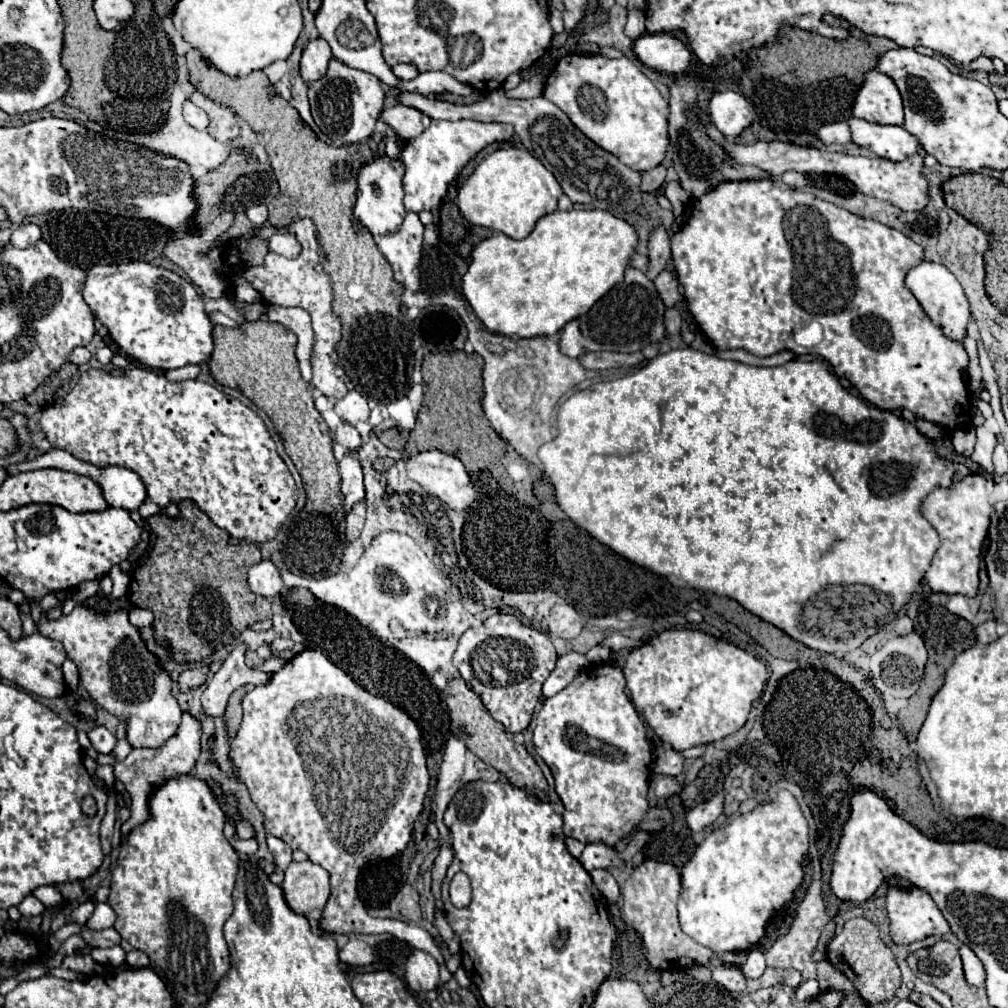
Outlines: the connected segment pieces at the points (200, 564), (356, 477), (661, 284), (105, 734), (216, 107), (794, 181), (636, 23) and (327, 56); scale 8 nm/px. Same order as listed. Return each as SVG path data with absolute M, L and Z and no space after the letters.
M193 502L179 504L181 516L171 520L167 516L151 516L147 522L157 536L157 542L147 558L147 562L133 574L129 598L135 606L147 608L155 614L155 636L165 640L177 662L199 662L209 658L215 650L229 646L237 636L251 624L271 618L271 602L265 596L251 592L247 584L247 570L251 564L261 560L261 552L255 544L231 544L227 530L215 526L203 512L195 508Z
M345 452L339 460L339 474L341 474L341 492L345 494L343 506L349 512L363 496L363 468L359 462L359 456L353 452Z
M663 270L657 278L655 278L655 288L663 300L663 304L669 308L669 306L675 306L677 300L681 300L681 294L679 294L679 282L673 278L673 274L669 270Z
M95 726L91 732L89 732L89 740L93 744L93 748L99 752L99 754L111 754L113 748L117 746L117 736L111 734L107 728L103 726Z
M199 90L193 92L191 100L199 100L199 108L203 108L207 112L207 116L211 116L211 126L209 132L215 140L219 142L227 142L239 136L239 124L237 124L237 116L233 110L229 110L227 106L209 100L207 96L203 96Z
M785 172L785 174L781 176L781 182L783 182L783 184L787 184L789 188L797 188L797 190L801 190L801 188L805 188L805 186L807 186L805 176L803 176L803 174L799 174L799 172Z
M631 8L629 10L629 20L625 26L625 34L629 38L639 38L641 34L645 34L645 14L641 8Z
M323 38L309 42L307 48L303 50L303 58L301 58L301 78L307 84L317 82L319 78L325 76L327 64L329 64L331 58L333 58L331 48Z

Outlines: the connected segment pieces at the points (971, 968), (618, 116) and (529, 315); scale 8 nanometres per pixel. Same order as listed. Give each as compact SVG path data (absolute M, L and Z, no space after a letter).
M965 944L959 948L959 952L961 952L961 958L963 958L965 980L971 986L985 986L985 968L983 968L981 960L975 956L975 952Z
M579 54L563 56L547 78L543 96L559 106L589 140L617 156L631 170L647 172L663 162L669 146L669 106L665 106L665 98L655 84L625 56L617 60Z
M555 210L543 216L537 222L535 230L523 240L513 240L505 234L493 234L491 238L475 246L471 254L473 260L467 274L463 276L461 294L489 332L521 338L551 336L559 332L569 320L587 314L599 298L603 298L613 286L623 282L625 268L631 264L637 244L637 228L607 210Z

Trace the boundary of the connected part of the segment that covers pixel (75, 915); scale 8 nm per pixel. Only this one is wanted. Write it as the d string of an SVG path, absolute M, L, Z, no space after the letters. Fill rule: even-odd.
M89 900L89 902L83 902L83 904L79 904L73 912L71 912L71 920L73 922L77 922L77 924L85 924L87 920L89 920L89 916L93 914L93 902Z

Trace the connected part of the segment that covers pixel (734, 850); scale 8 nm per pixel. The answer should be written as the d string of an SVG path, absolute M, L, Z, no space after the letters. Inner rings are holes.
M779 790L773 800L759 802L751 812L733 818L727 826L713 830L695 850L691 860L681 868L681 896L679 896L679 924L681 930L695 942L715 950L741 952L757 944L769 920L783 912L795 898L805 870L803 860L809 850L809 824L797 804L797 800L787 792Z

